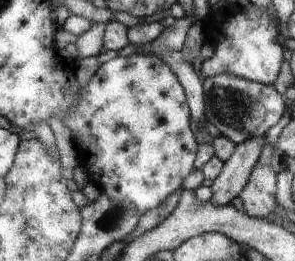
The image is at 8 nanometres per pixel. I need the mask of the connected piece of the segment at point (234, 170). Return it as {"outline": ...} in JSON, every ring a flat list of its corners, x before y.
{"outline":[[266,136,250,138,236,146,234,153,223,162,222,171,213,179,212,201,219,206,231,203,246,187,262,151]]}

